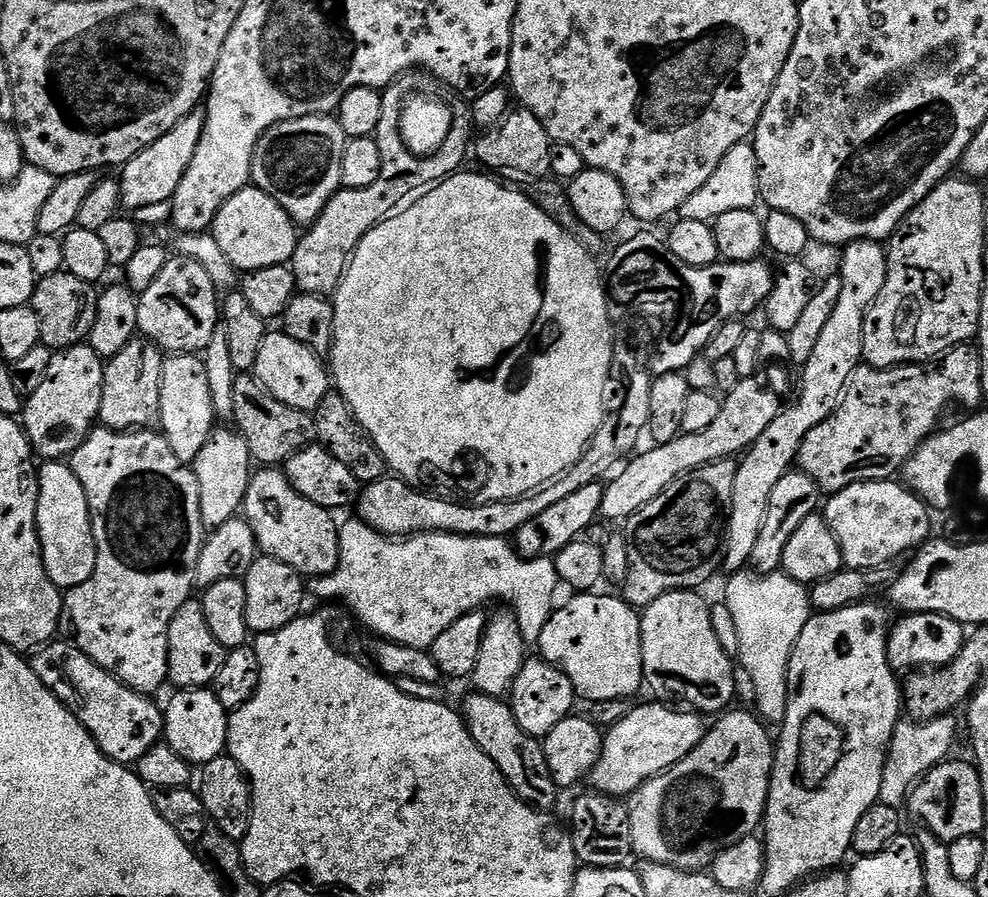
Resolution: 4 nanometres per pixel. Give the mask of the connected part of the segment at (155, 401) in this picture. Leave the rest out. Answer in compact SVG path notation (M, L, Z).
M137 338L105 363L102 406L98 417L103 427L115 432L131 432L151 429L159 421L164 361L165 357L152 341Z

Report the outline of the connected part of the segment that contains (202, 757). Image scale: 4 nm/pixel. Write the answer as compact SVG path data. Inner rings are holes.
M190 688L176 690L171 693L172 701L168 708L163 709L164 735L163 739L186 762L193 766L203 766L214 762L214 758L225 755L228 747L228 717L229 709L218 702L215 692L208 688Z

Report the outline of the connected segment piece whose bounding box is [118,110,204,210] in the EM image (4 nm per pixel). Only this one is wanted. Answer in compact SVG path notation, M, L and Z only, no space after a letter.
M191 112L170 134L162 134L154 146L146 146L130 162L119 169L118 179L122 190L121 205L125 209L133 210L138 207L153 206L158 203L171 201L172 195L178 190L178 182L182 182L182 174L194 158L194 150L198 150L198 142L202 138L204 129L204 112Z

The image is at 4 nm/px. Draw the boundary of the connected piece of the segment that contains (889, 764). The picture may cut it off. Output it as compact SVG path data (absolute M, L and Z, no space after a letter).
M949 714L934 720L923 722L901 720L896 724L891 745L888 748L887 760L883 766L879 803L901 809L907 803L912 789L924 775L951 755L949 752L958 732L956 718L955 715Z

